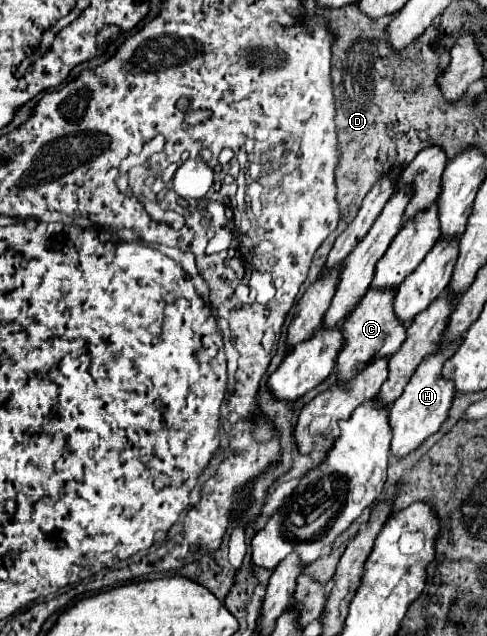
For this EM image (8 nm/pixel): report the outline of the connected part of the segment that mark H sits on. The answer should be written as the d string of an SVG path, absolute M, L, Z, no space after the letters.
M451 343L447 347L441 347L435 355L427 357L417 367L417 371L411 377L411 381L407 383L403 395L389 407L389 425L393 431L391 455L395 459L403 459L409 453L413 453L415 449L419 449L423 445L423 441L427 437L431 437L433 433L437 433L441 423L447 419L447 413L449 413L449 407L451 407L455 393L453 393L453 383L445 381L441 377L441 367L443 367L445 359L455 353L457 347L459 347L459 343Z

